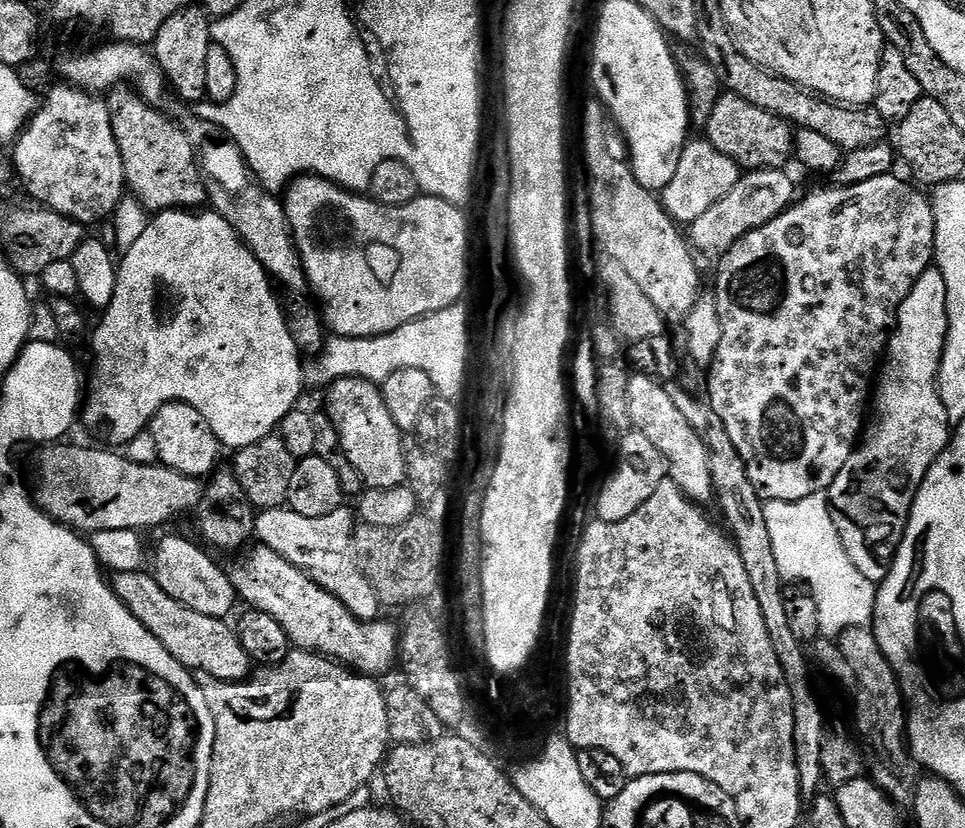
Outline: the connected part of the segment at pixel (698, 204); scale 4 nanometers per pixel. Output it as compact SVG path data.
M707 138L689 139L680 156L678 170L674 170L674 178L670 178L663 190L662 203L677 225L690 226L698 218L702 218L702 214L706 214L706 210L710 210L714 202L726 198L726 194L734 190L741 175L741 165L722 150L715 148Z

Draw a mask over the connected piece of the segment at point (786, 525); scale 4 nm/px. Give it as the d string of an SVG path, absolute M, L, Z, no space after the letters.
M824 494L805 500L769 500L764 504L764 517L781 577L788 582L805 580L813 588L809 589L820 605L821 633L843 634L849 628L873 623L878 588L860 571L857 561L848 557L832 516L829 497Z

